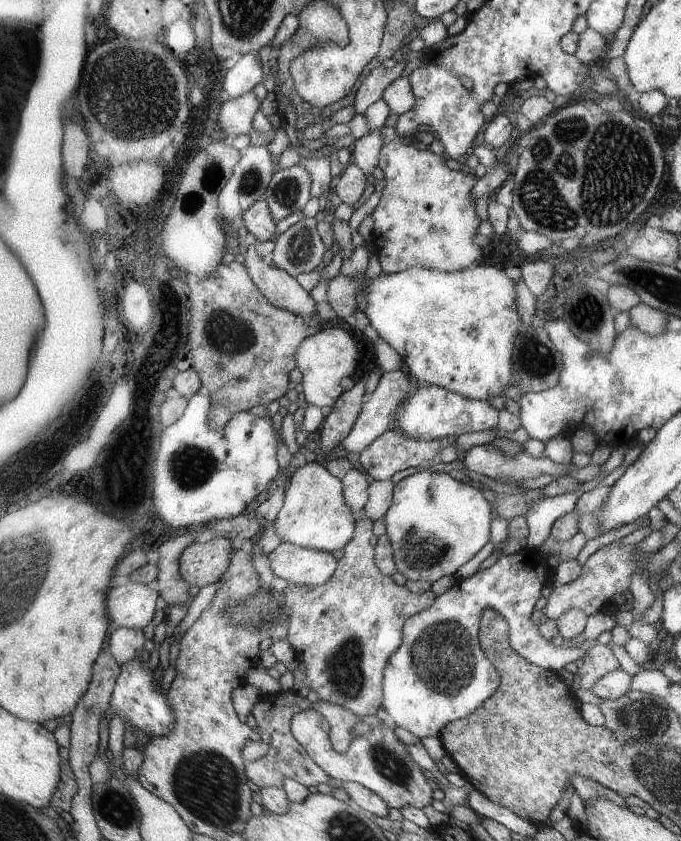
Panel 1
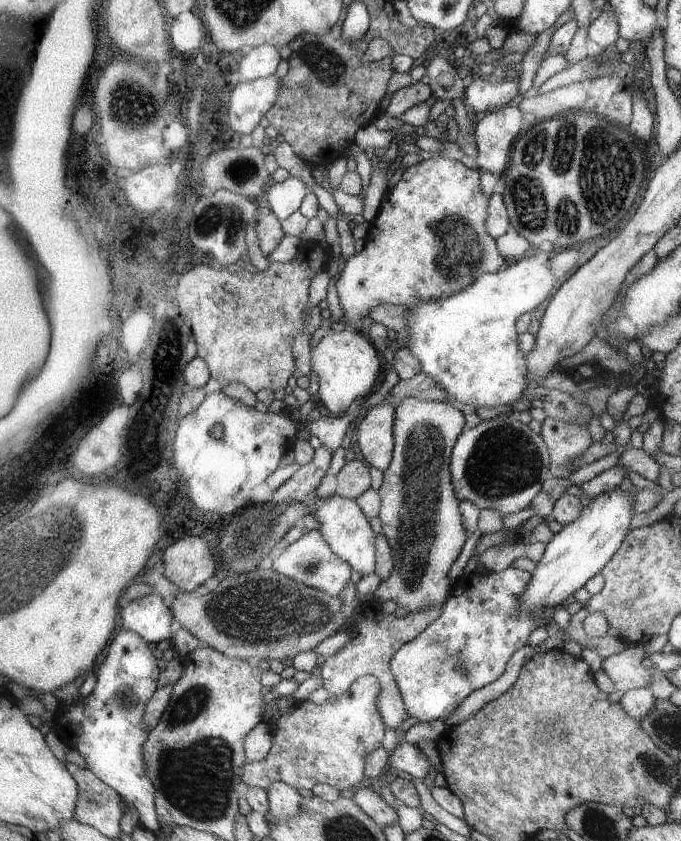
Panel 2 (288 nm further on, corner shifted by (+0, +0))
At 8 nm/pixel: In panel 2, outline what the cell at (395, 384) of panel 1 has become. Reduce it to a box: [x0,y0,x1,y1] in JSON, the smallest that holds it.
[389,372,481,432]

